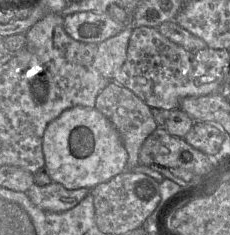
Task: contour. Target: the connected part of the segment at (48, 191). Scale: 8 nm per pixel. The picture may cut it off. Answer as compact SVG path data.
M51 182L46 186L33 184L26 192L31 202L46 212L60 213L72 209L90 193L88 188L68 190L61 184Z

